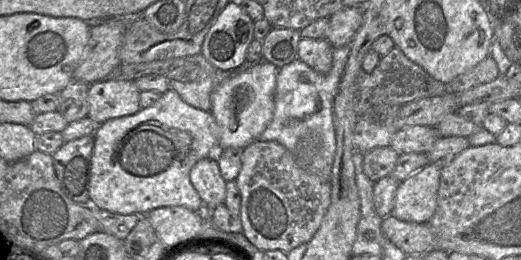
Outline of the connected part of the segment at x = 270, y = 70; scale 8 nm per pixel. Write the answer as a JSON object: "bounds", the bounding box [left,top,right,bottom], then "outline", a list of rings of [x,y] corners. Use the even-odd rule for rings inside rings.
{"bounds":[211,60,278,149],"outline":[[[261,60],[255,64],[245,64],[238,71],[226,77],[211,94],[211,109],[219,128],[221,149],[243,149],[258,140],[273,118],[278,67]]]}

